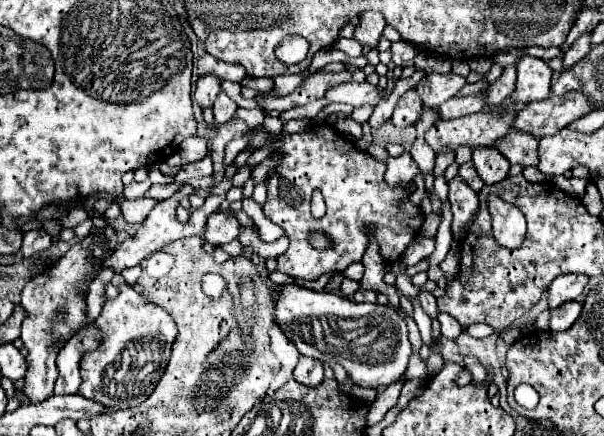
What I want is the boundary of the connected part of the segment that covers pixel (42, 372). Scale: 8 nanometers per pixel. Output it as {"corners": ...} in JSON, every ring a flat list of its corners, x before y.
{"corners":[[112,227,96,229,84,237,82,243,72,245,70,251,62,255,52,269,48,269,48,273,34,275,22,289,20,305,26,311,26,319,22,321,20,339,28,351,24,395,32,405,38,405,52,395,56,383,56,355,64,345,64,337,68,339,86,321,86,291,78,289,80,281,84,281,84,277,92,277,92,273,100,269,100,265,104,265,104,261,114,253,114,247,116,233]]}

